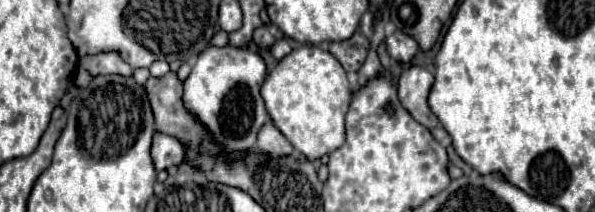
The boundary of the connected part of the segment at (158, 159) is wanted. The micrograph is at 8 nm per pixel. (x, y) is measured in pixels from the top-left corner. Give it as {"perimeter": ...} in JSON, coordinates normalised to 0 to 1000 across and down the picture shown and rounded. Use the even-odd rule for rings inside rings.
{"perimeter":[[[262,618],[255,665],[255,750],[259,750],[262,807],[296,788],[309,759],[309,693],[296,646]]]}

